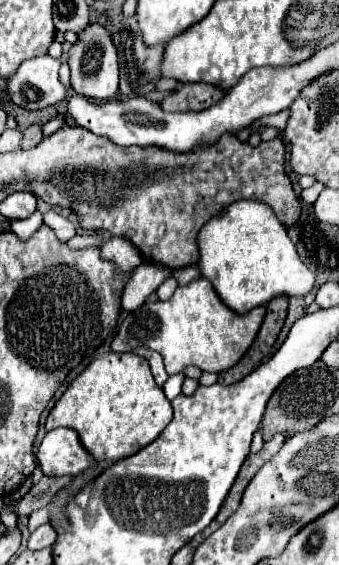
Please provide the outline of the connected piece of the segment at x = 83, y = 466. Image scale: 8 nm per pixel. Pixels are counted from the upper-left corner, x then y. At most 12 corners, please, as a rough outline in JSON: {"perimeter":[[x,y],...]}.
{"perimeter":[[72,428],[44,436],[36,458],[46,476],[82,474],[94,458]]}

